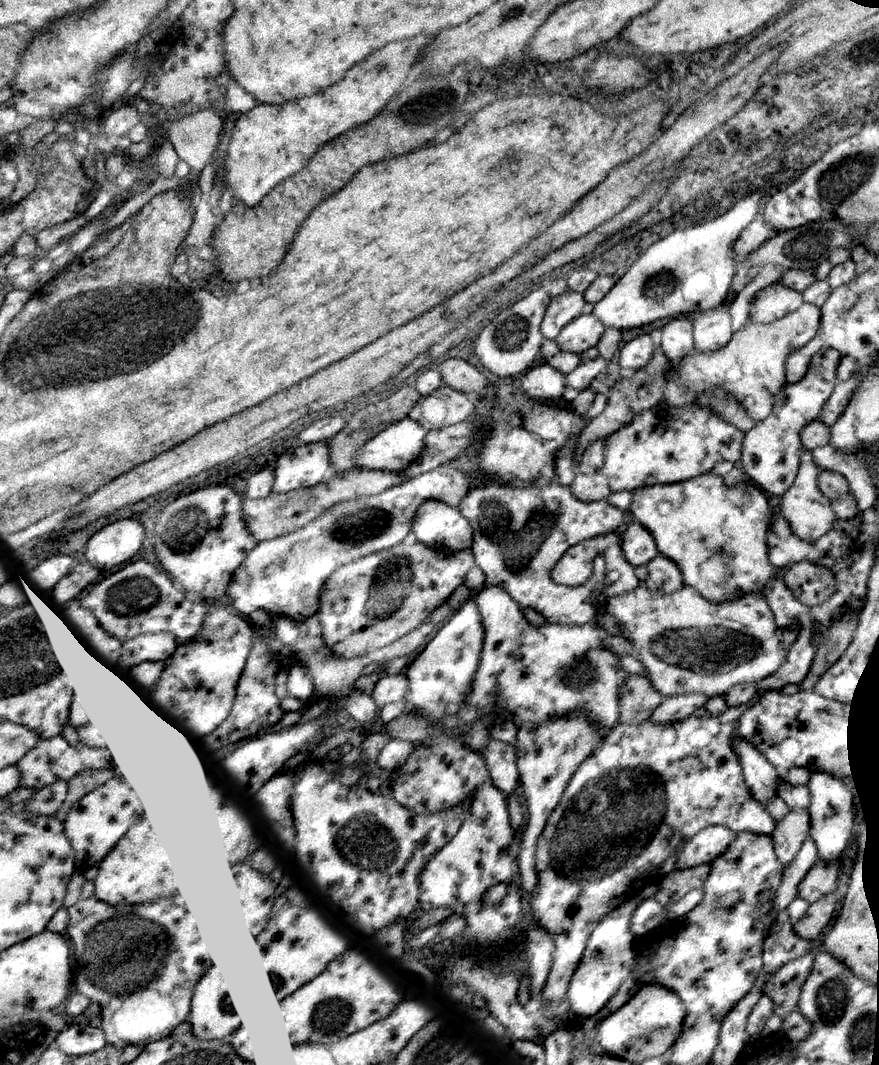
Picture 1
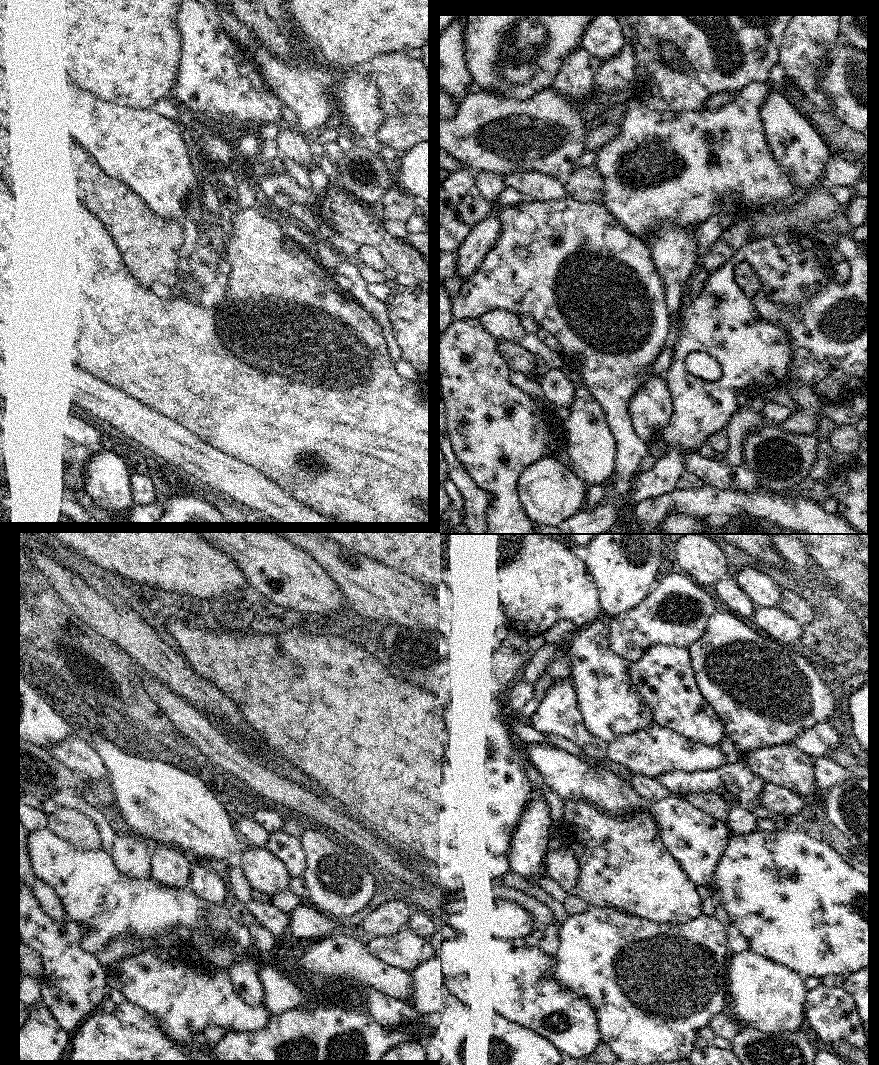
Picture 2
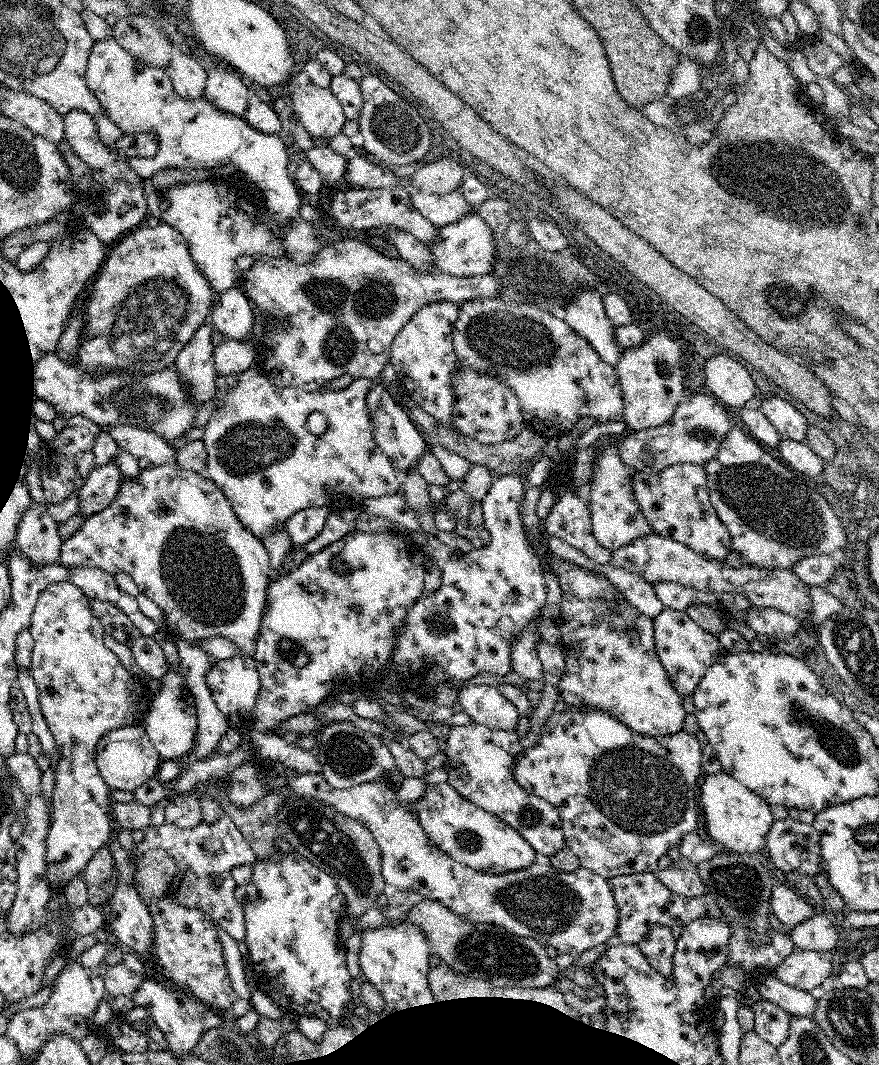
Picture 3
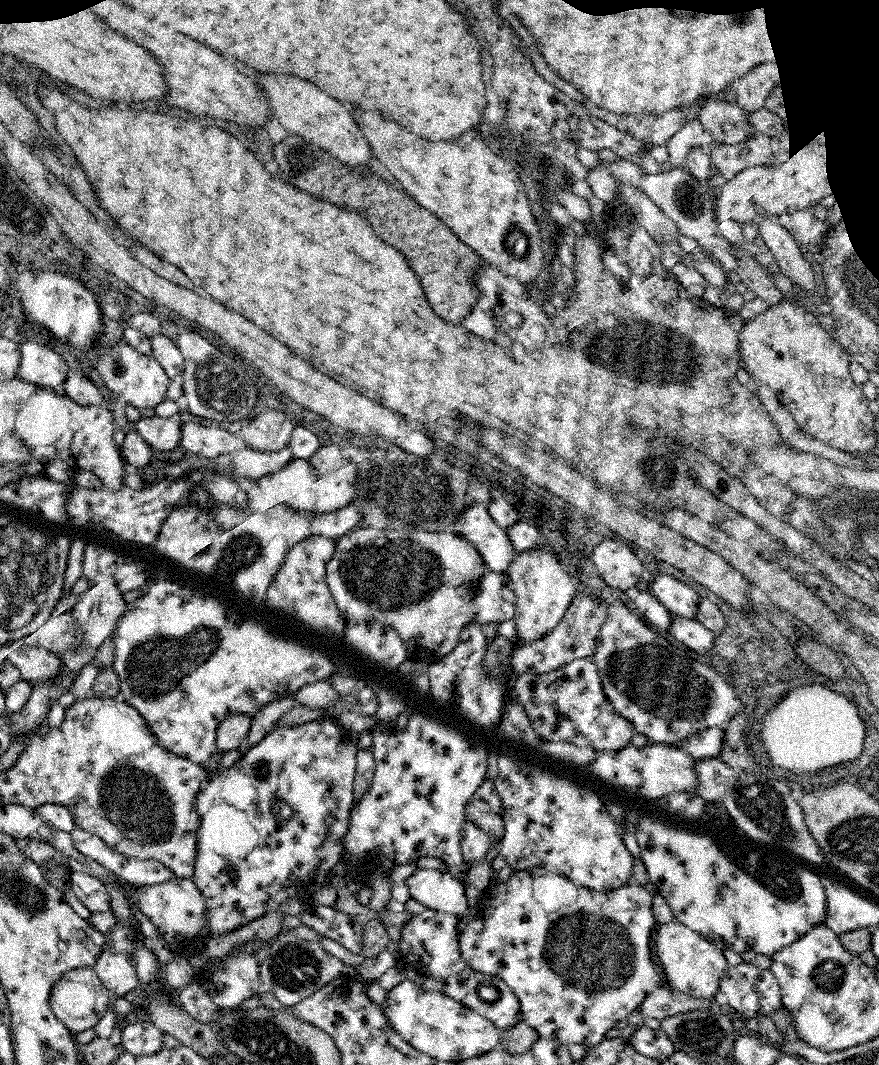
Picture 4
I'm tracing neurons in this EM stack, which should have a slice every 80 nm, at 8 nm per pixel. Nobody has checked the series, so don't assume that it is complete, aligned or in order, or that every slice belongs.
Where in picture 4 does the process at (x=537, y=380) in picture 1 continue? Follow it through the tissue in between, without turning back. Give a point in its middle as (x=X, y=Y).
(x=197, y=439)

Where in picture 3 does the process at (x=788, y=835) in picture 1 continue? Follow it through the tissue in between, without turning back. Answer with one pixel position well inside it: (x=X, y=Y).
(x=38, y=540)

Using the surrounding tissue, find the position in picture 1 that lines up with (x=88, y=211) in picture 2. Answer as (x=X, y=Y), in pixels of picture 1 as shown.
(x=324, y=207)

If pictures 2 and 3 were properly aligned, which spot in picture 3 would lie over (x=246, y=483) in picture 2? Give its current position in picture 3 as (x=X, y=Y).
(x=718, y=315)

